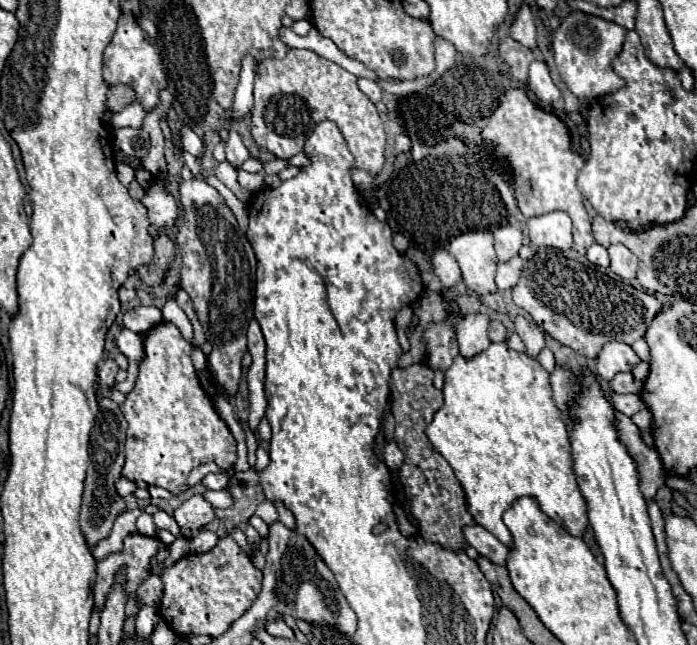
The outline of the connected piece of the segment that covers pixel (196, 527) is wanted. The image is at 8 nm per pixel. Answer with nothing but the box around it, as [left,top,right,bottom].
[171,496,215,534]

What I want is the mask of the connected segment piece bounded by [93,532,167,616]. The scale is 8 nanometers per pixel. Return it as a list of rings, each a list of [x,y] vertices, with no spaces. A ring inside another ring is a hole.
[[[139,532],[129,534],[123,542],[123,550],[115,552],[103,560],[99,560],[97,564],[97,580],[95,580],[95,588],[93,588],[93,596],[95,596],[95,608],[101,612],[101,608],[105,608],[105,596],[109,596],[109,588],[113,588],[113,580],[117,576],[117,572],[125,572],[125,592],[129,592],[129,604],[125,606],[127,616],[137,616],[137,612],[141,610],[139,598],[137,598],[137,588],[141,586],[143,580],[147,580],[151,576],[149,572],[149,564],[155,560],[157,552],[167,548],[159,538],[151,538],[151,536],[143,536]]]

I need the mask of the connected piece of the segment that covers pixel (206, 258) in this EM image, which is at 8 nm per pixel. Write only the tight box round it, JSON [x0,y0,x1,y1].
[177,178,255,396]

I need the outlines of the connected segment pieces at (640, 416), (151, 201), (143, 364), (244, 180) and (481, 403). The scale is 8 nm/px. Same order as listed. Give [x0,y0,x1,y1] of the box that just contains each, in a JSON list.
[[631,408,653,430],[143,180,179,236],[121,322,235,496],[239,170,263,192],[425,342,589,546]]

